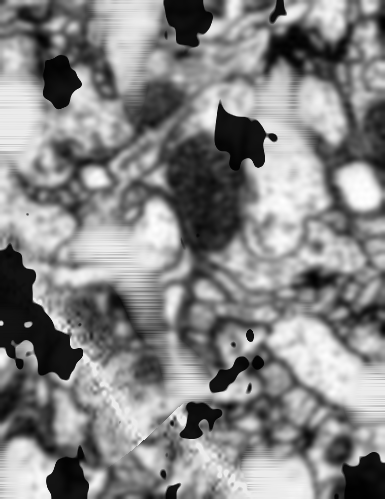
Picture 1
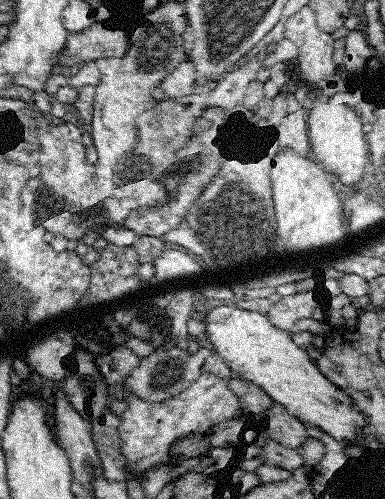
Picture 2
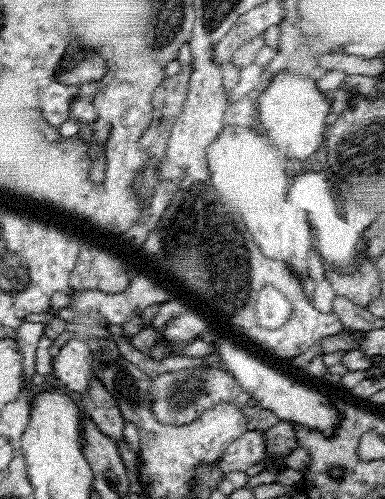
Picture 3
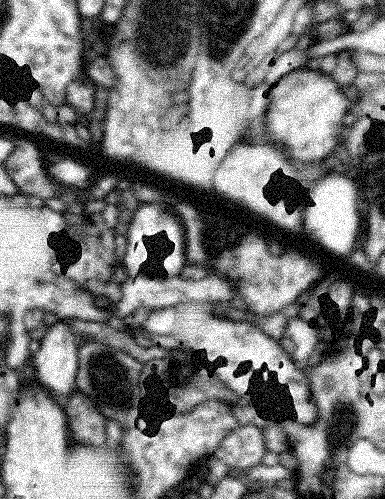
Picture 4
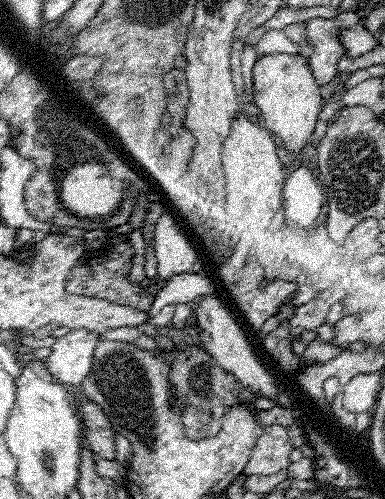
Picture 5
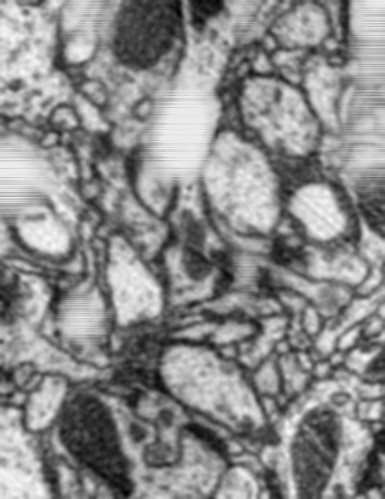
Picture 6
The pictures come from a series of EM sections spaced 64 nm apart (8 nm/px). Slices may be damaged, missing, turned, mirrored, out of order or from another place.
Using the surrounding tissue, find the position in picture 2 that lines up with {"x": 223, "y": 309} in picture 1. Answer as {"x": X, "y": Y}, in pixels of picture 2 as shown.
{"x": 223, "y": 303}

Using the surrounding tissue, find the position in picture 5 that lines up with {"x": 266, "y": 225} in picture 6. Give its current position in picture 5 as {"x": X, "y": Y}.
{"x": 264, "y": 213}

